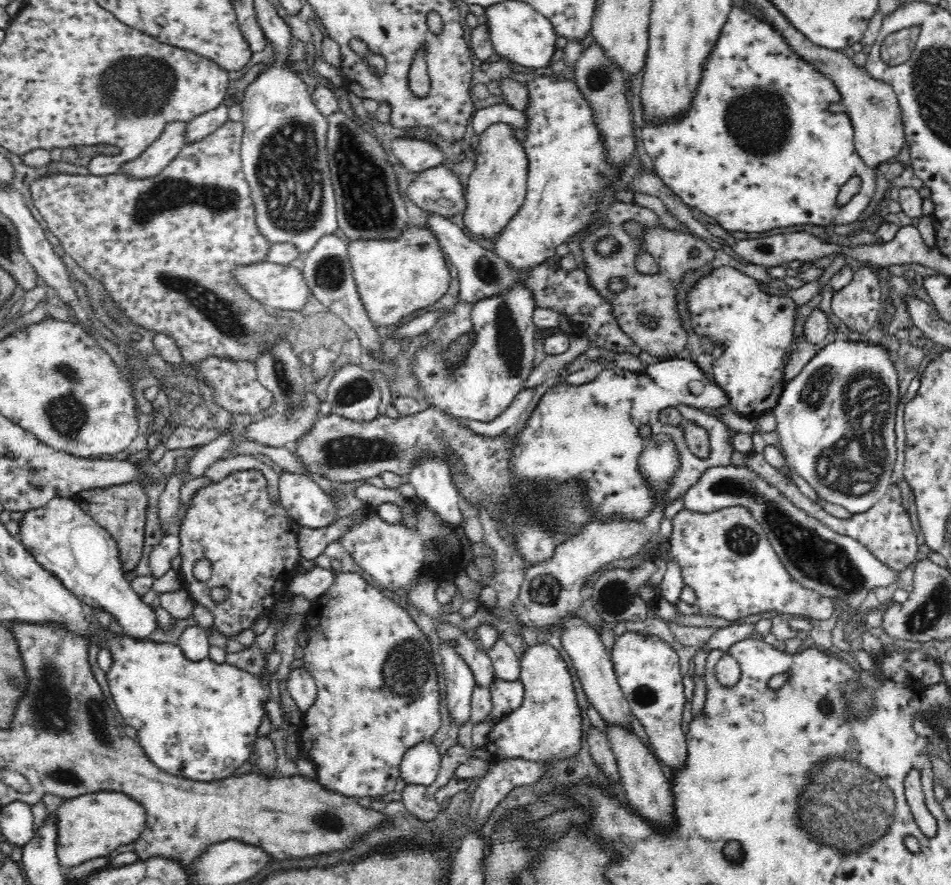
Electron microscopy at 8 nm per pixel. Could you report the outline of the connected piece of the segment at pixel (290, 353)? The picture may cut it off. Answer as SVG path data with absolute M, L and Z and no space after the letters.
M287 340L276 343L271 351L263 352L255 364L259 381L272 393L274 414L269 410L269 416L252 422L243 431L245 440L258 443L269 448L284 448L296 445L310 431L313 431L320 413L320 402L323 399L313 391L313 386L306 383L304 369L297 356L297 349Z

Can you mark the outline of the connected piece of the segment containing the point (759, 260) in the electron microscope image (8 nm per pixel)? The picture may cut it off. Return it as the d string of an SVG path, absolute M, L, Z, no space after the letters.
M806 232L776 234L756 240L740 240L728 236L725 238L725 243L750 264L758 264L765 268L774 268L792 260L799 260L802 263L813 262L837 249Z

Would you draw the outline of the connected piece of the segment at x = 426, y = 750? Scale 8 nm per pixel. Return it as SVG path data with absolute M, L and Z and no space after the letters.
M431 739L414 744L404 753L400 772L405 784L431 786L438 780L441 771L442 754Z

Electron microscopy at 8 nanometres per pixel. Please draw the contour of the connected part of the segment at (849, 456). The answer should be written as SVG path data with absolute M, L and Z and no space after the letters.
M838 337L835 341L829 343L826 347L816 352L814 356L804 364L800 374L793 378L789 383L785 383L784 390L779 398L779 403L772 409L777 427L775 431L779 435L781 442L781 453L787 463L804 478L808 484L815 490L815 494L824 498L826 502L838 504L846 508L852 515L859 515L874 507L879 500L888 492L888 487L892 484L892 472L896 464L896 434L894 433L894 424L896 424L896 408L902 396L899 388L899 373L896 370L895 363L890 360L890 354L886 348L868 344L868 342L842 341Z

